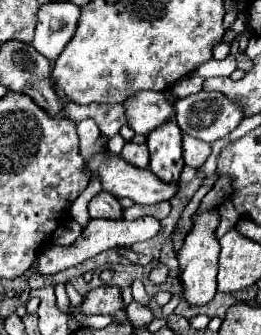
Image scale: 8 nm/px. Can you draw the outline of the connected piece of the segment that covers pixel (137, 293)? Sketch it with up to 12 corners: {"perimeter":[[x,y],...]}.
{"perimeter":[[140,280],[132,286],[132,296],[143,306],[150,298]]}

